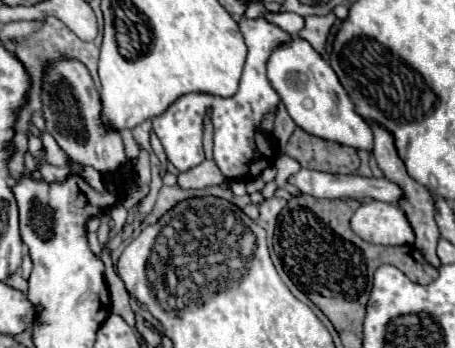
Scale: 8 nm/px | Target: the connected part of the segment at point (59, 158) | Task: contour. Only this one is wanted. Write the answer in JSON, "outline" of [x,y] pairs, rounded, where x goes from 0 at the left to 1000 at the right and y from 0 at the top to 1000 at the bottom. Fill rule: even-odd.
{"outline":[[[90,385],[90,402],[95,402],[99,437],[103,437],[103,466],[108,466],[108,471],[125,471],[125,477],[147,477],[147,483],[152,483],[152,471],[147,471],[152,448],[125,420],[121,397],[116,397],[112,385]]]}

